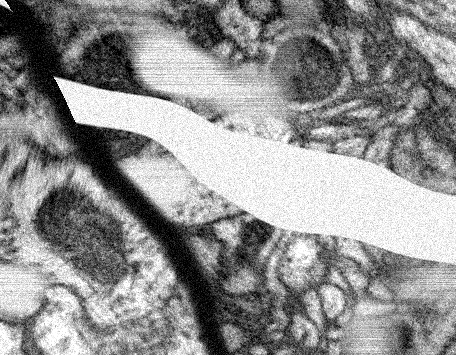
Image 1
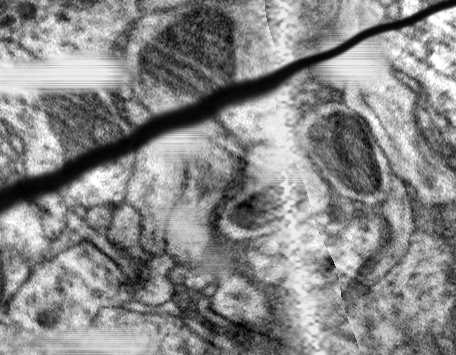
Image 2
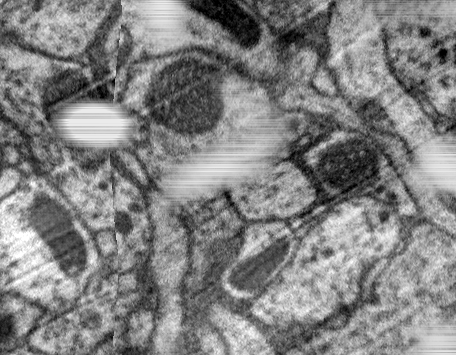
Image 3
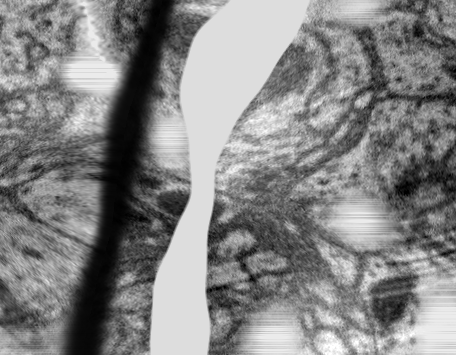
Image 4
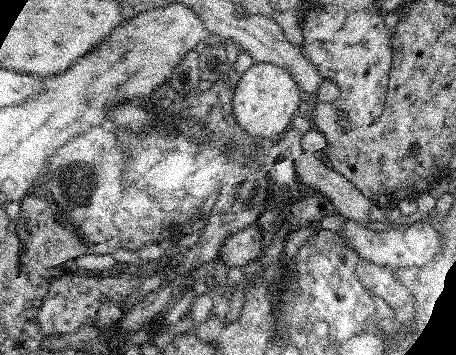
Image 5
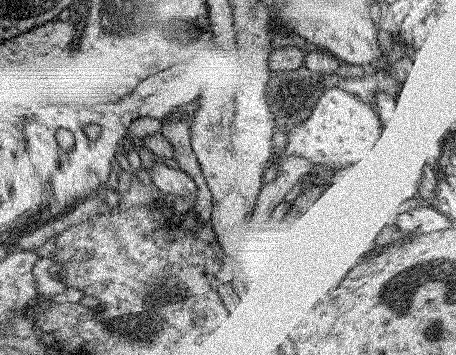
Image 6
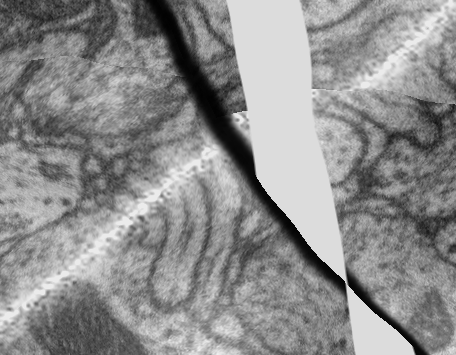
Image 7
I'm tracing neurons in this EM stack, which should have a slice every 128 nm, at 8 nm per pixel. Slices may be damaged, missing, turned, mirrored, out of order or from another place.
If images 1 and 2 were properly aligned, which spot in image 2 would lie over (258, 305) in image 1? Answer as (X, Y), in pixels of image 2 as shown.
(236, 252)

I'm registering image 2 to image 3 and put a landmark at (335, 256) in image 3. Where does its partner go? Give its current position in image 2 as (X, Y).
(349, 255)

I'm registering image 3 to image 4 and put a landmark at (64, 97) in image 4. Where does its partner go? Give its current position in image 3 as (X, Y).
(401, 120)

